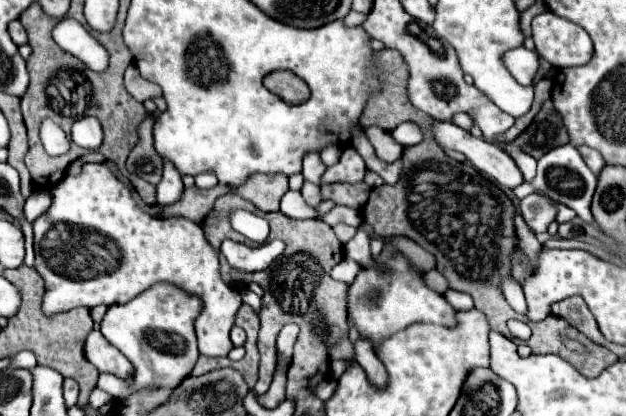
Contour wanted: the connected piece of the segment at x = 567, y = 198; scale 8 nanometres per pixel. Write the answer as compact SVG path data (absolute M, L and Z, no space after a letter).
M566 144L566 146L558 146L558 148L554 148L554 150L548 150L548 152L538 160L538 174L536 174L536 178L534 178L530 184L524 182L522 186L518 186L518 188L514 190L514 194L516 194L518 198L524 198L524 196L528 196L528 194L532 194L532 192L538 192L538 190L540 190L540 192L546 192L552 200L556 200L556 202L572 208L584 222L590 222L590 224L592 224L594 220L592 220L592 214L590 214L590 202L592 202L594 188L596 188L596 176L594 176L594 174L590 172L590 168L584 164L580 152L578 152L574 146Z

